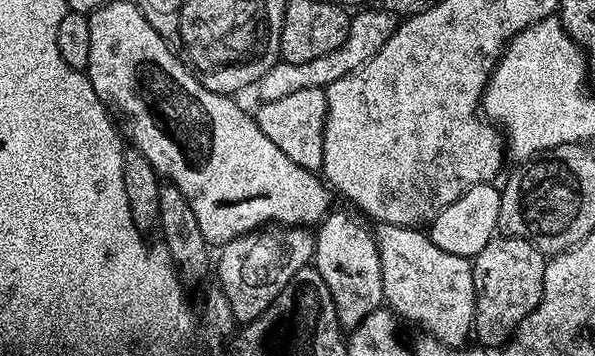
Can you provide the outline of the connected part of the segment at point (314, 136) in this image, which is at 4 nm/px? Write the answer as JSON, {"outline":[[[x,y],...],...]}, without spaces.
{"outline":[[[323,88],[296,89],[288,97],[276,97],[276,101],[257,104],[258,128],[284,153],[284,157],[296,161],[304,169],[318,173],[322,169],[324,157],[324,125],[326,124],[326,92]]]}

